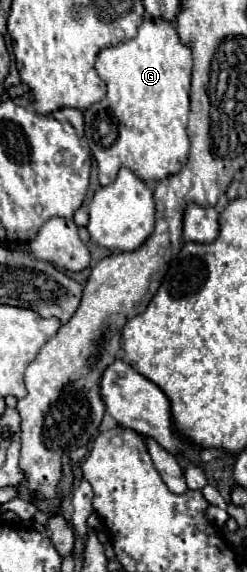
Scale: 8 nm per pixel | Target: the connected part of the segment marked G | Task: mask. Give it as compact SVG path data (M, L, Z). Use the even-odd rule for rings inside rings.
M145 16L133 40L103 48L97 54L95 68L107 84L107 96L85 110L85 138L99 164L101 186L111 184L121 166L131 168L147 182L175 174L189 154L185 128L191 84L191 48L181 42L175 24Z

